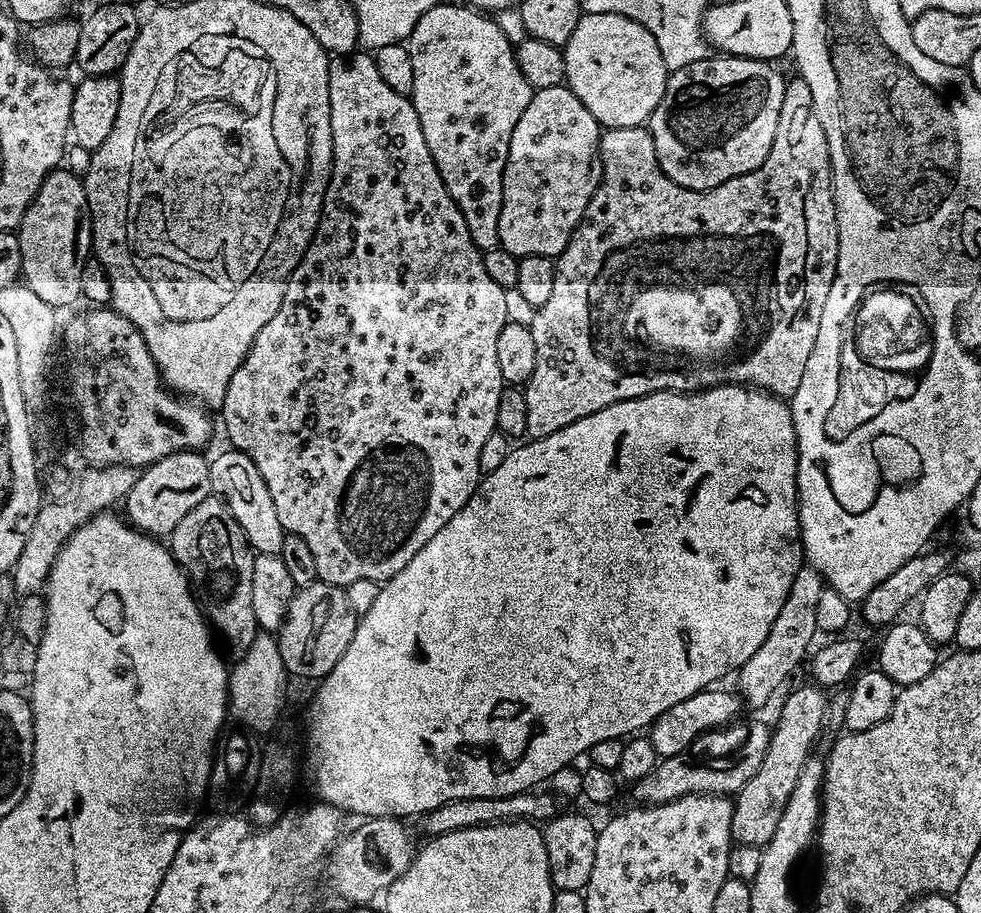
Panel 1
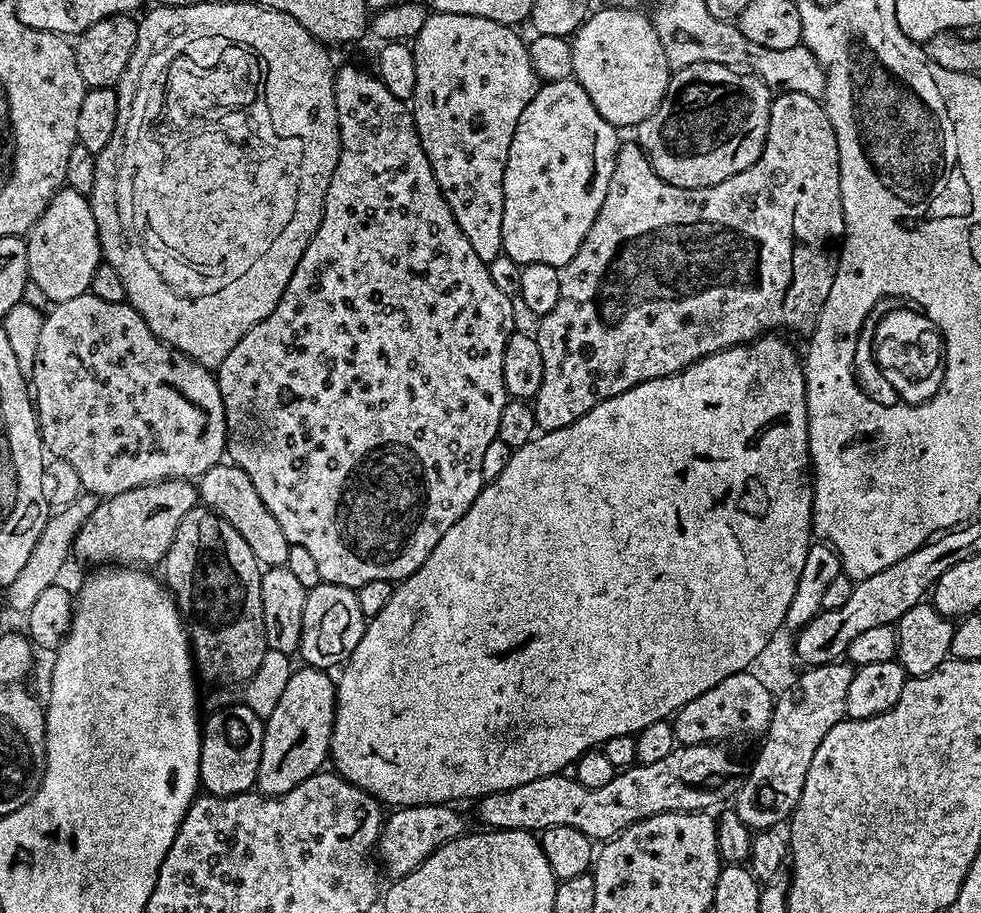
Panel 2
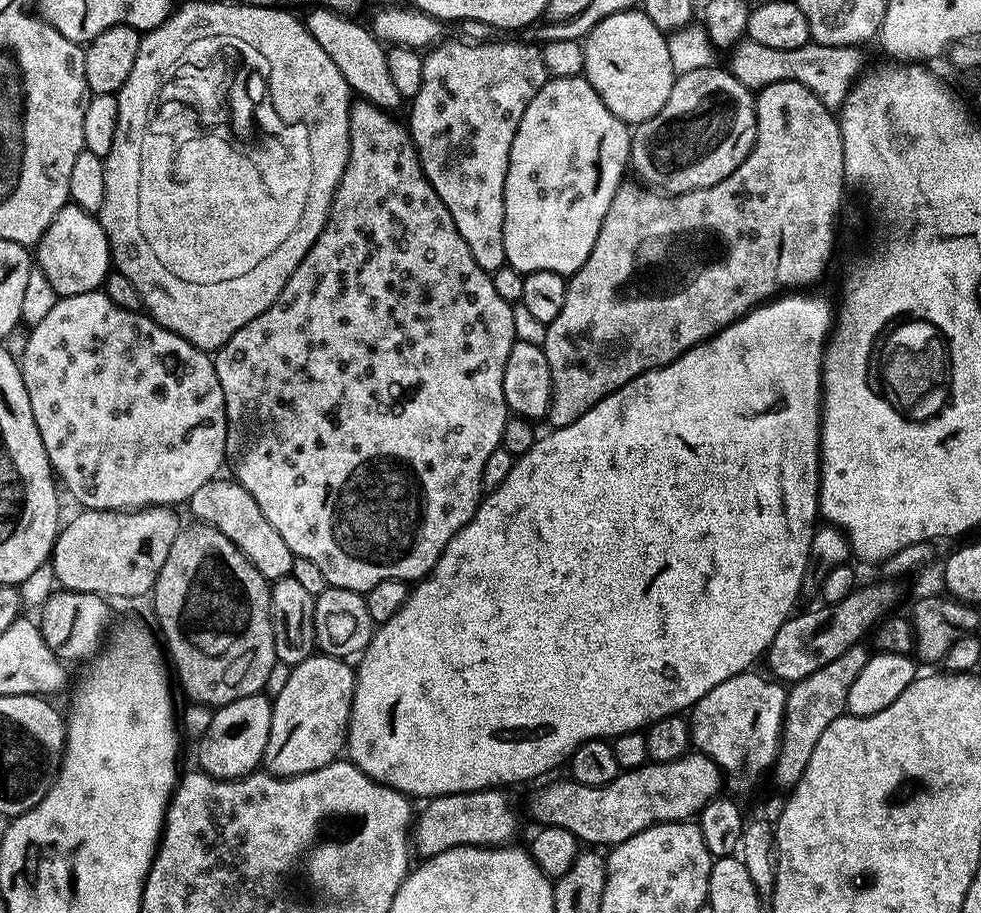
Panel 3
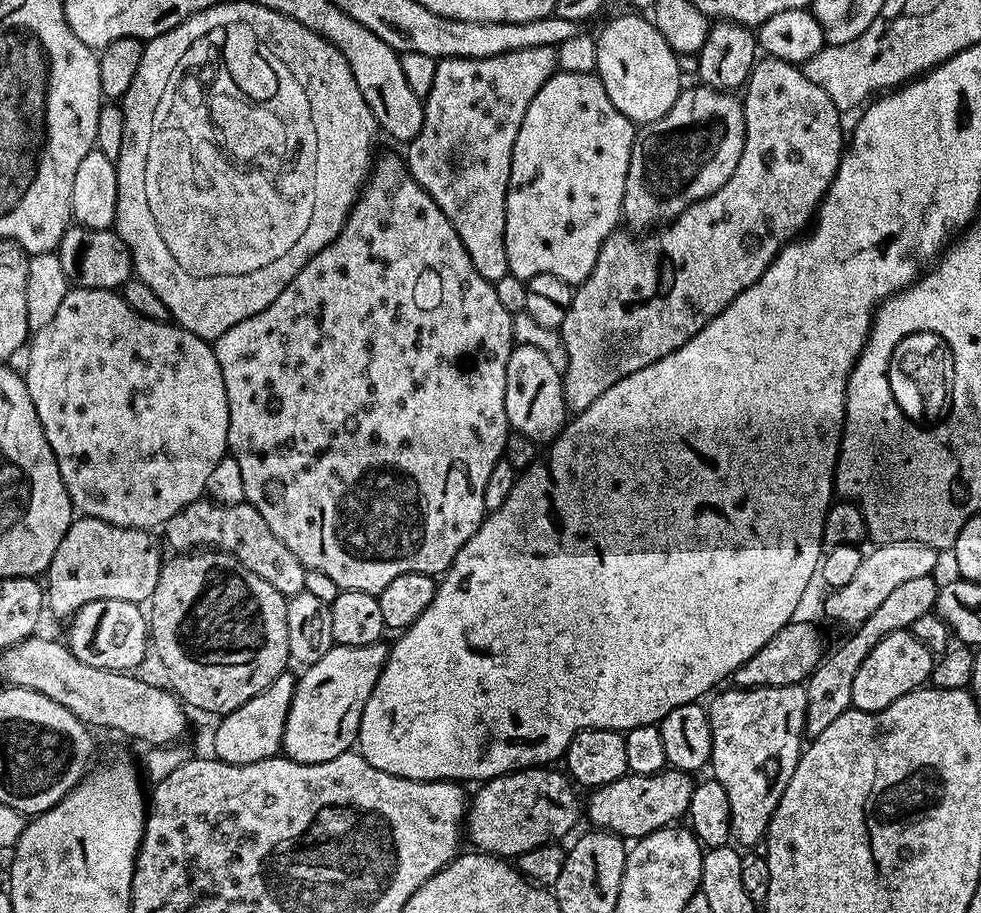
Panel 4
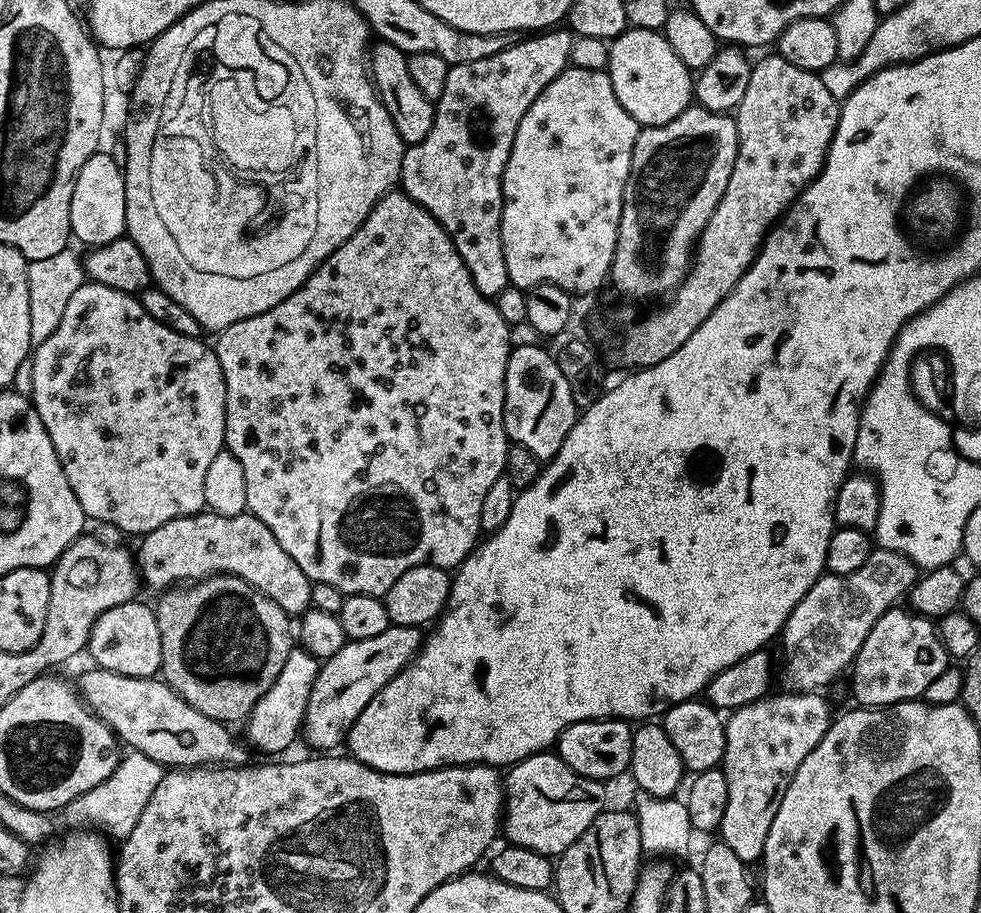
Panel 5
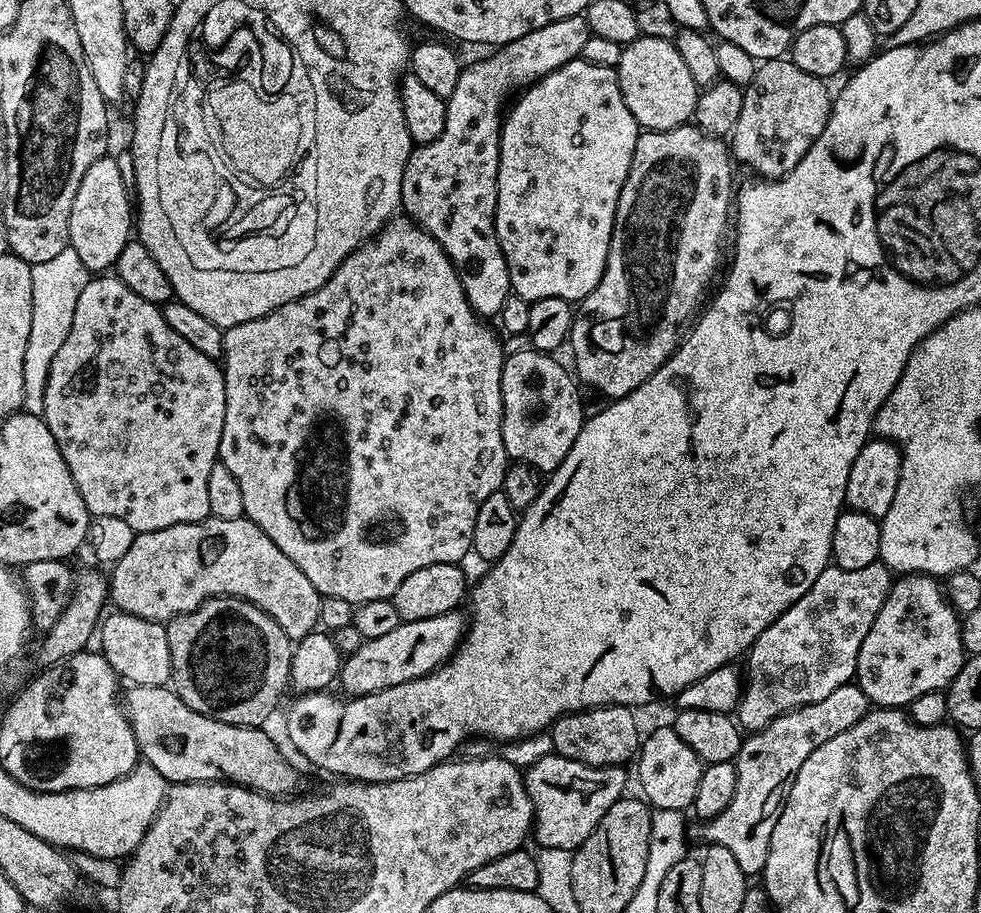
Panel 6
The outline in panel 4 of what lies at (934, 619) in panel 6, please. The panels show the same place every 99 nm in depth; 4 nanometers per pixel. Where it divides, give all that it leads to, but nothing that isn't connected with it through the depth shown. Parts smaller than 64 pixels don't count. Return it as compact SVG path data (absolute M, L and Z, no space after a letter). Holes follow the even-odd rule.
M901 630L894 634L886 634L870 654L866 654L866 662L858 666L858 674L854 674L854 694L852 707L863 712L880 712L890 702L898 702L906 694L916 688L925 687L932 675L934 657L910 630Z

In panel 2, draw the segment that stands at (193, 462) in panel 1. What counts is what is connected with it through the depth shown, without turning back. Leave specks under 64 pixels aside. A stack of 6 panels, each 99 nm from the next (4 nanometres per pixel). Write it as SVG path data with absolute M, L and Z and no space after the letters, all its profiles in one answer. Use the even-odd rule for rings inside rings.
M160 480L157 484L138 486L117 496L101 499L97 509L80 528L72 543L72 552L75 559L85 560L91 566L159 565L174 542L174 534L178 534L178 526L182 526L182 518L186 518L186 514L190 514L190 510L197 504L198 488L192 480Z

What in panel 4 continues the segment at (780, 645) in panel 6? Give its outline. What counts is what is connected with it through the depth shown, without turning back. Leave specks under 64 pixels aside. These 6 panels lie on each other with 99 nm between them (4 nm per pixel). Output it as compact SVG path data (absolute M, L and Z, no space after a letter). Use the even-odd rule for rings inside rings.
M891 540L885 544L877 544L875 547L864 552L862 566L854 573L854 579L846 582L846 586L833 588L827 593L824 600L824 612L836 624L841 624L847 630L859 628L874 610L878 610L881 604L901 582L907 582L910 578L926 578L933 575L937 570L937 549L929 544L914 542L913 540Z

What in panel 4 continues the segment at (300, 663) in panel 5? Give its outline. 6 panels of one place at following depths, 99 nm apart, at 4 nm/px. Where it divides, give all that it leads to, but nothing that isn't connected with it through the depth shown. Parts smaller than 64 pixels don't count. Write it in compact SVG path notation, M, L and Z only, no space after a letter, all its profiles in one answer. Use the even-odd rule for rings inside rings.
M284 671L266 690L254 694L250 702L238 706L238 710L225 712L219 717L220 725L212 736L212 748L215 759L231 764L249 764L262 762L266 758L277 755L284 743L284 727L286 714L290 710L290 702L294 698L297 677L291 671Z

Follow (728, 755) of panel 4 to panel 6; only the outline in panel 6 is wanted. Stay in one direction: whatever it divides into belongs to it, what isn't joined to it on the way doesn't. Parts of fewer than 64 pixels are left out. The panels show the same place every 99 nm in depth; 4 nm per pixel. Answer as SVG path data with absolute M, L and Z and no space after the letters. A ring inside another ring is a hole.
M849 682L838 686L838 690L822 698L822 702L793 708L791 712L774 718L774 722L762 730L745 735L734 761L738 774L734 798L730 798L730 806L726 806L722 814L699 825L703 843L726 846L726 850L734 854L738 866L742 866L745 876L752 878L755 872L756 875L763 873L770 850L770 834L774 834L784 799L798 770L802 770L802 762L806 762L822 742L830 742L830 738L842 734L842 730L850 730L850 726L854 726L854 722L862 719L869 710L870 702L864 691L859 684Z

